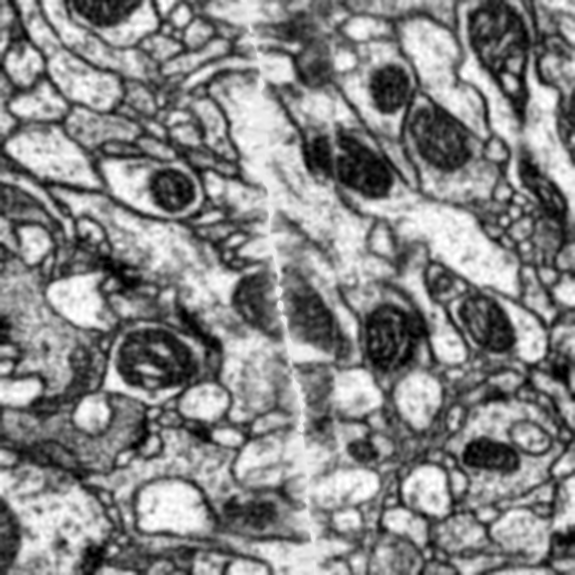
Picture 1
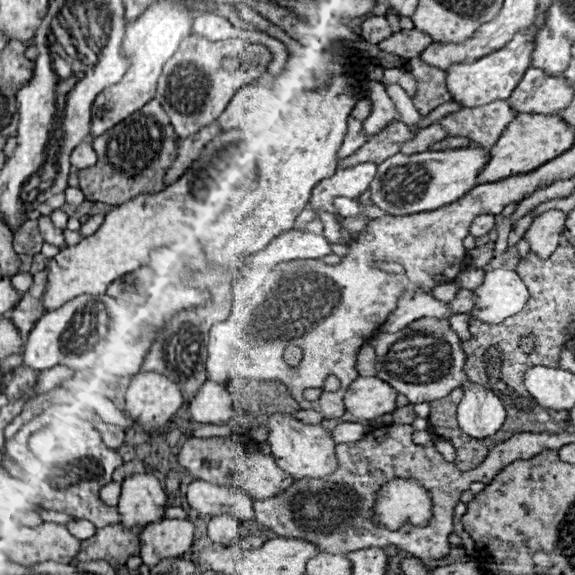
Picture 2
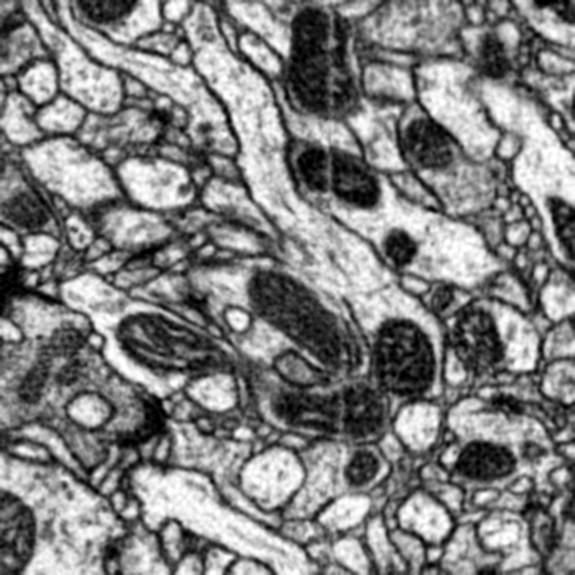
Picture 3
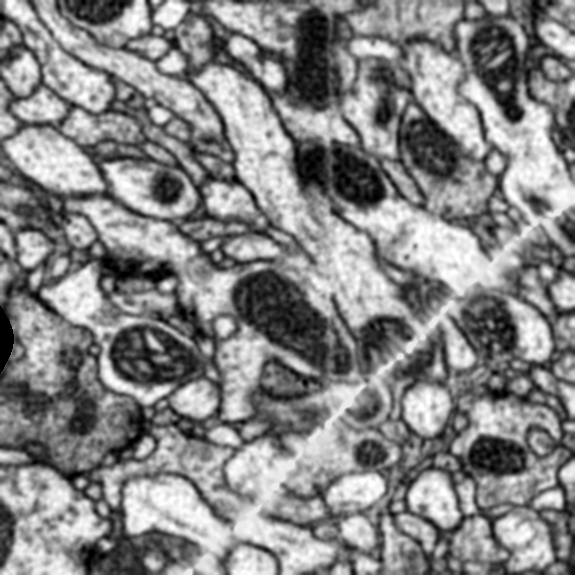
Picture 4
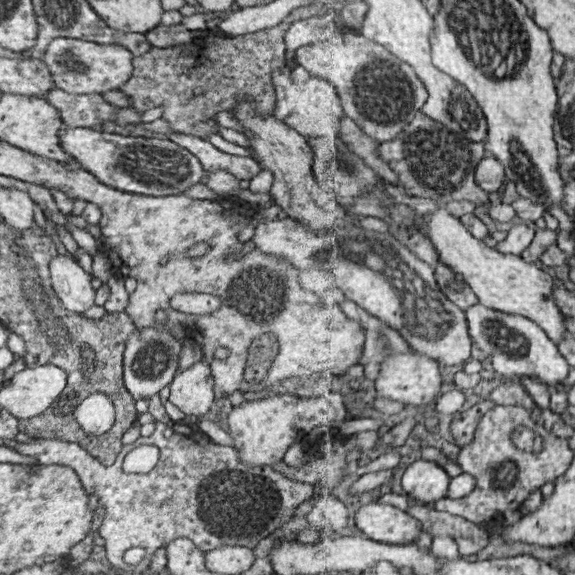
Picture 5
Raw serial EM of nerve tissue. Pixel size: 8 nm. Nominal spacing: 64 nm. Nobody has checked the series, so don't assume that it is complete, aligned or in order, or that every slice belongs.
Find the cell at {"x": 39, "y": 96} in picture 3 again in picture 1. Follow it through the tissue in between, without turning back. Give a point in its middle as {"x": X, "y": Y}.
{"x": 22, "y": 63}

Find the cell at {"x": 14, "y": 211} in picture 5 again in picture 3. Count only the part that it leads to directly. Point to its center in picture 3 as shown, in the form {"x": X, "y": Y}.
{"x": 40, "y": 249}

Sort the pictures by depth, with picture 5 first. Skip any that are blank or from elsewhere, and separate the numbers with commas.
5, 2, 1, 4, 3

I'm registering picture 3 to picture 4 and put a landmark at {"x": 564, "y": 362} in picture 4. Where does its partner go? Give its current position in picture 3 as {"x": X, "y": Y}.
{"x": 552, "y": 379}

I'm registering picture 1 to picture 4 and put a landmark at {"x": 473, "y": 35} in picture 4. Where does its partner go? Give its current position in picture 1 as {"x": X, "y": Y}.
{"x": 478, "y": 21}

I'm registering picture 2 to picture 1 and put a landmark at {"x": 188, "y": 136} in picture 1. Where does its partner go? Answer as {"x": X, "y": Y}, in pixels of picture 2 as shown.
{"x": 385, "y": 134}

